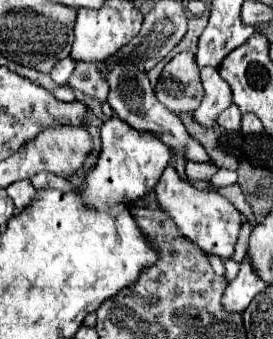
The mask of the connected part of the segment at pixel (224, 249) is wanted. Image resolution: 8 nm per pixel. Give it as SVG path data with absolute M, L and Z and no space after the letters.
M168 166L156 184L156 202L174 220L178 232L192 244L202 248L206 254L216 254L220 258L230 258L234 254L234 244L238 240L238 230L242 226L242 214L218 192L198 190L184 182L174 166Z

